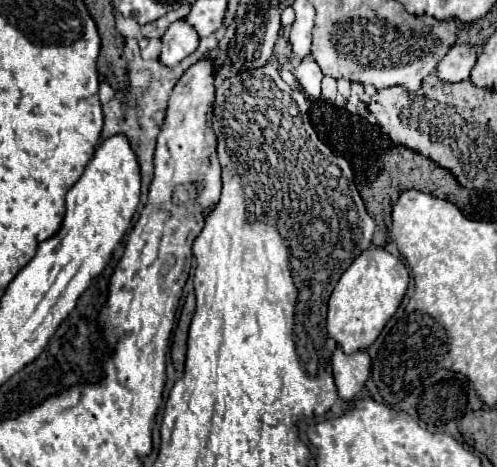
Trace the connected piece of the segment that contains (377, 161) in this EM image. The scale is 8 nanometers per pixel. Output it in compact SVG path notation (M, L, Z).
M318 99L310 105L310 123L318 133L320 141L326 143L332 149L332 153L344 157L350 163L354 171L356 189L360 191L368 213L374 217L378 225L378 231L374 237L374 245L378 247L388 243L388 229L392 225L390 211L392 211L392 205L398 201L400 193L404 191L418 189L418 191L436 195L438 199L446 199L460 209L470 201L470 193L458 185L458 181L450 171L442 169L428 157L408 147L394 145L378 125L372 125L358 115L350 115L346 109L334 107L324 99Z

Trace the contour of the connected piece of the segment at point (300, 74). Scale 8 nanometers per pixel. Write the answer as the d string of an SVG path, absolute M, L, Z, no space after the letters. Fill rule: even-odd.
M306 57L296 69L294 69L294 77L298 79L298 83L302 85L304 93L308 97L318 99L320 97L320 81L322 81L322 71L318 67L318 63L312 57Z

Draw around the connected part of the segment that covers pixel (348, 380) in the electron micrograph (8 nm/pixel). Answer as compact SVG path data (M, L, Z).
M338 347L332 355L332 375L338 397L346 403L352 403L362 391L366 379L370 377L370 355L366 351L344 355Z

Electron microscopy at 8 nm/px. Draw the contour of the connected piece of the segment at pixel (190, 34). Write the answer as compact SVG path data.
M174 21L168 31L162 37L162 53L160 53L160 61L164 65L174 67L176 63L180 63L184 57L188 57L190 53L196 51L198 47L198 33L196 29L186 21Z

